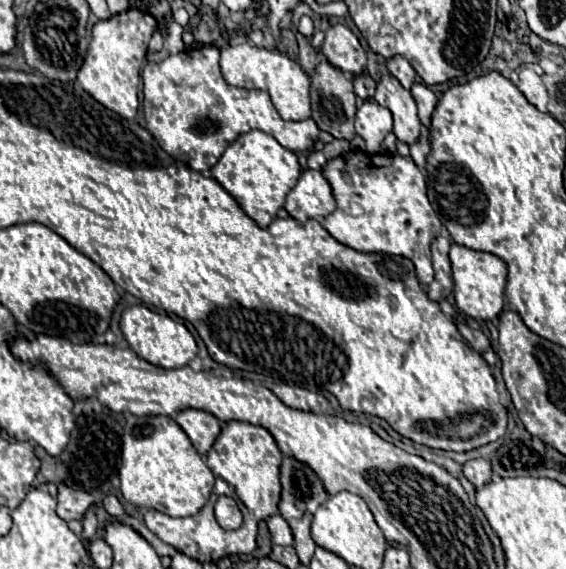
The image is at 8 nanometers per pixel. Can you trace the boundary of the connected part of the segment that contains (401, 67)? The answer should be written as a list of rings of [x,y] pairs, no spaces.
[[[392,57],[386,65],[388,65],[388,71],[402,83],[404,89],[410,89],[416,83],[416,71],[414,71],[414,67],[406,59]]]

